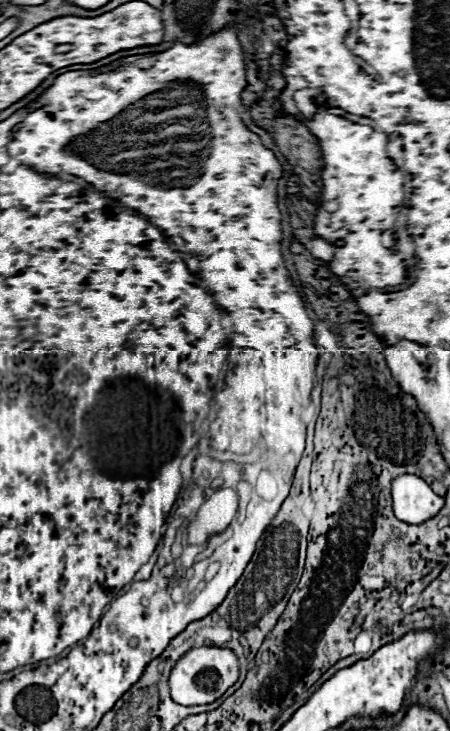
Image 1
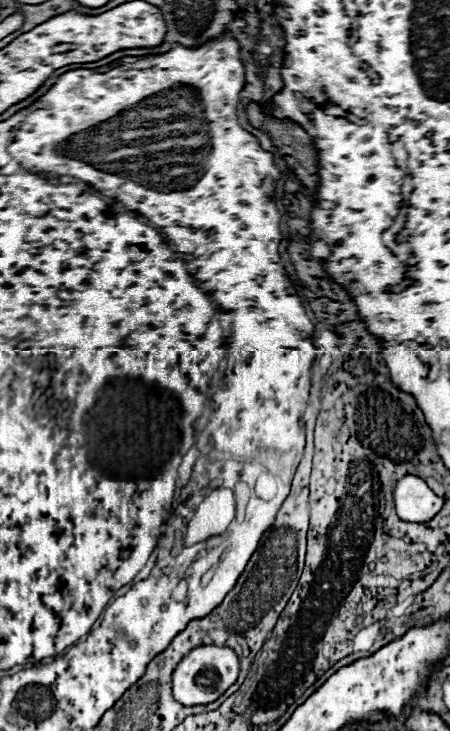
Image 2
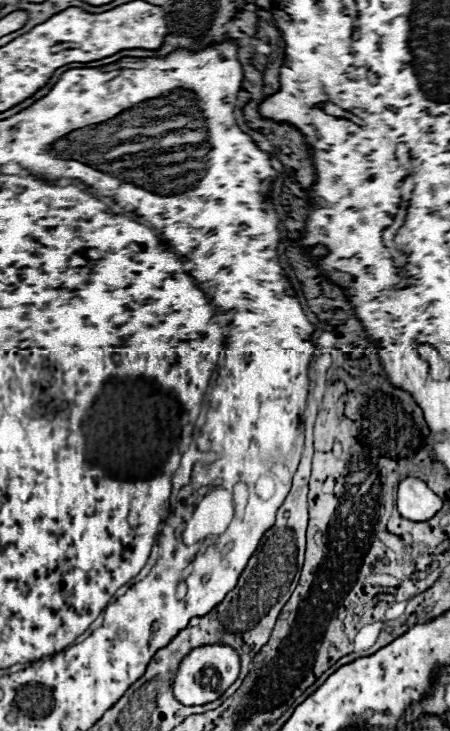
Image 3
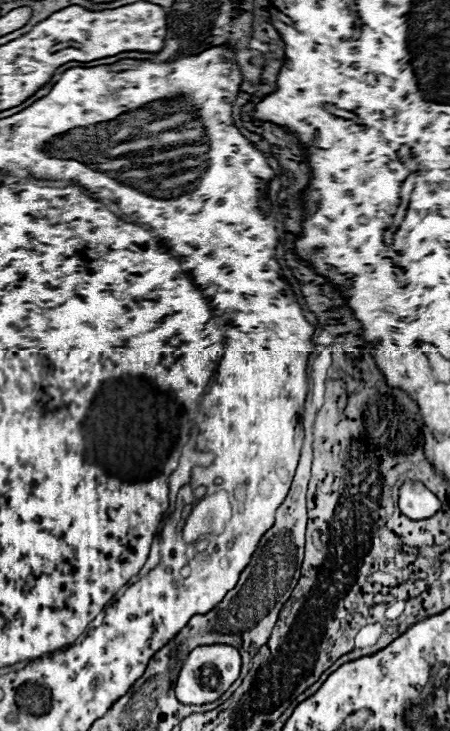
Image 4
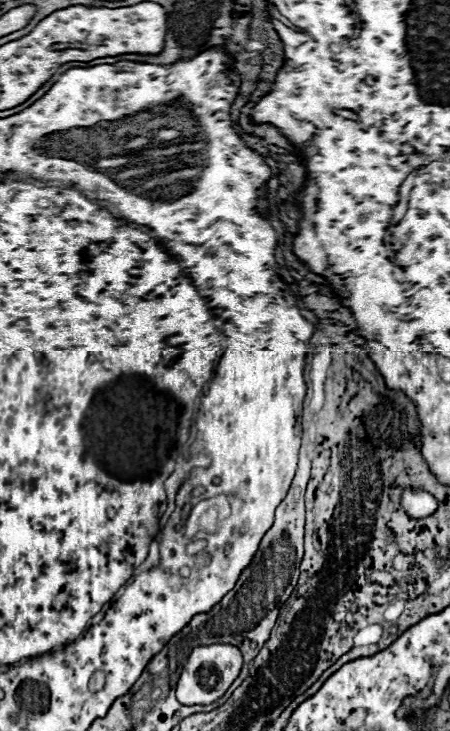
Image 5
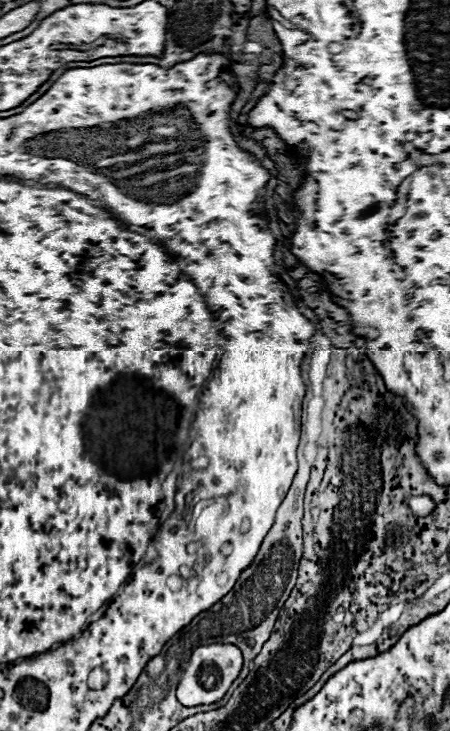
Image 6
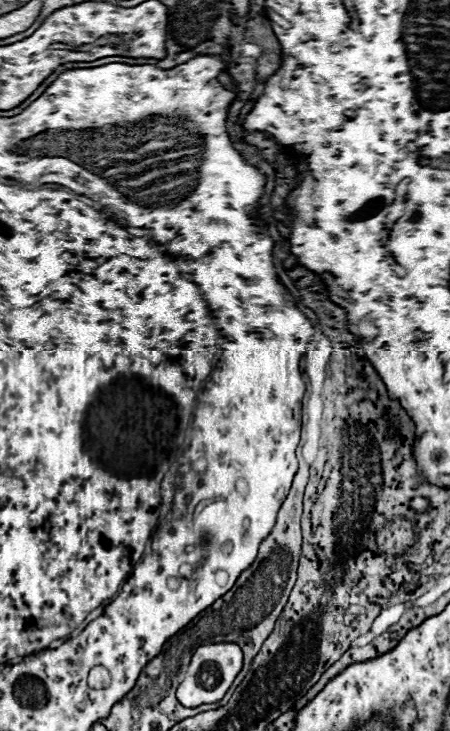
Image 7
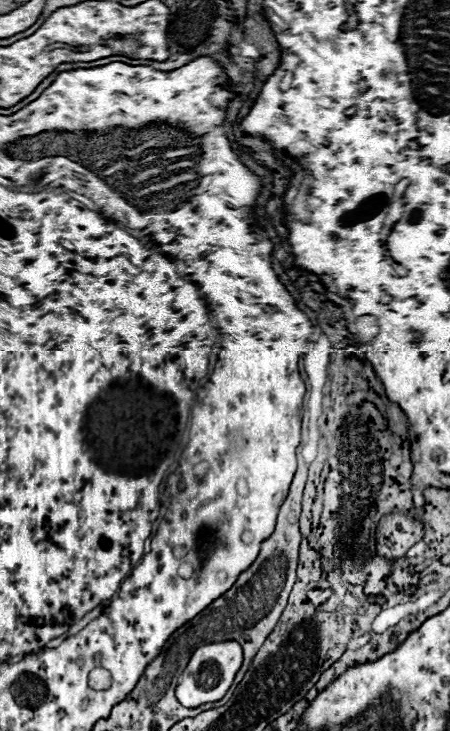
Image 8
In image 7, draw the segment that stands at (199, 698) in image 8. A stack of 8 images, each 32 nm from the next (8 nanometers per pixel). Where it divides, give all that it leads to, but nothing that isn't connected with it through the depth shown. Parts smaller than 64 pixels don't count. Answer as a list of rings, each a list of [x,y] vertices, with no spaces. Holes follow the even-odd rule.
[[[222,642],[222,644],[200,646],[200,648],[196,648],[196,652],[194,652],[190,664],[188,664],[186,676],[184,676],[184,680],[180,682],[180,686],[176,690],[176,698],[186,708],[196,708],[200,704],[218,702],[218,700],[224,698],[224,694],[232,686],[240,668],[242,668],[242,650],[240,650],[238,644]]]

